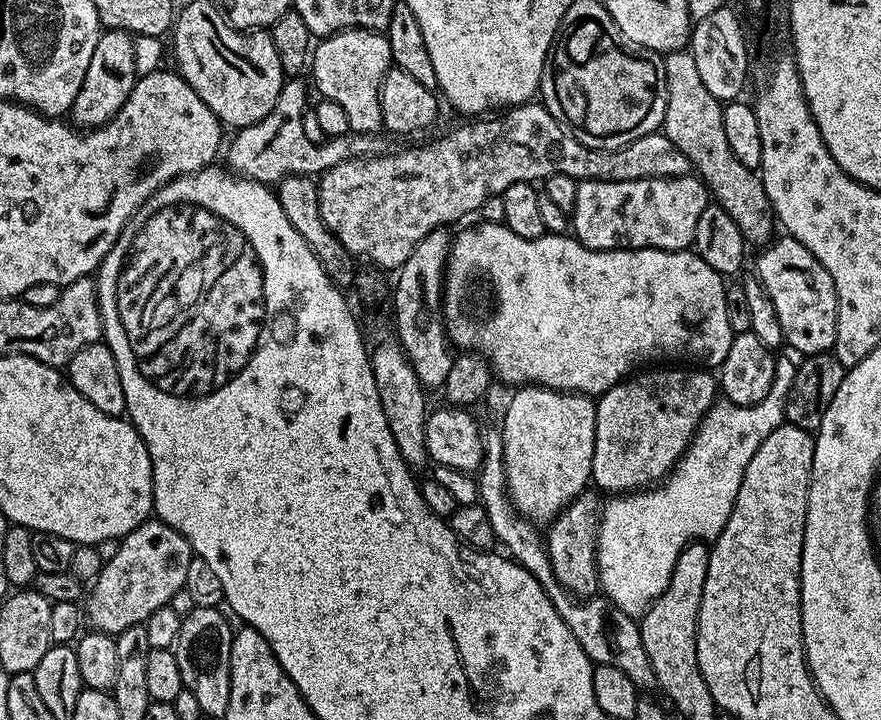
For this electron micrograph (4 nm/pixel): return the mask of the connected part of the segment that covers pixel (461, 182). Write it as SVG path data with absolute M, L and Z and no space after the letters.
M543 103L520 104L517 108L507 109L501 116L504 116L501 120L480 118L475 122L464 122L468 124L442 140L424 144L421 148L404 148L401 152L372 156L369 160L344 160L319 177L318 206L322 210L322 220L353 258L365 256L372 263L369 265L377 269L398 270L406 258L410 258L414 246L426 238L426 234L435 228L452 226L455 220L471 212L472 215L479 213L486 198L503 196L505 190L514 186L514 182L543 182L554 174L566 174L577 182L634 182L650 178L673 180L676 176L687 176L692 172L692 164L686 154L682 154L682 150L678 150L678 146L674 146L674 142L670 142L670 138L660 130L634 138L634 142L621 148L591 148L578 142L578 138L574 138L572 132L556 121Z

